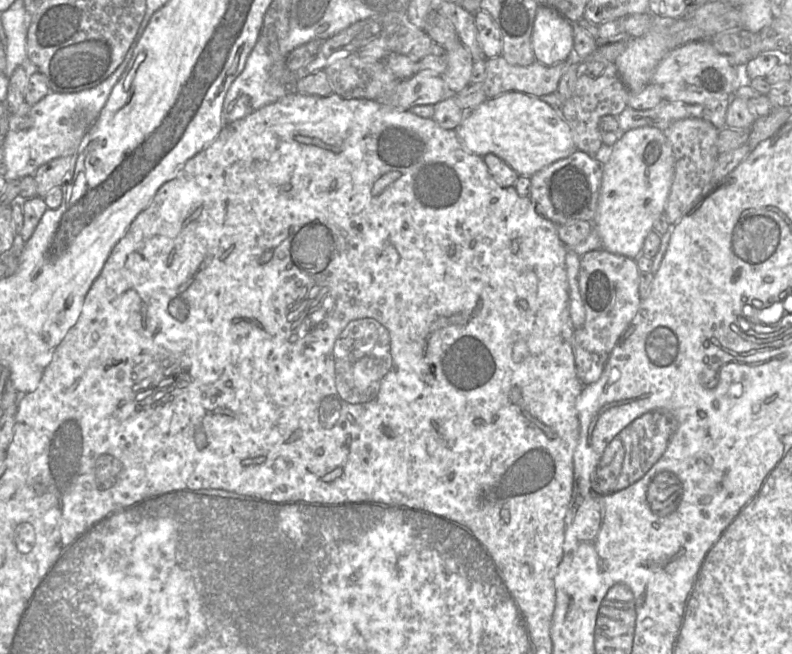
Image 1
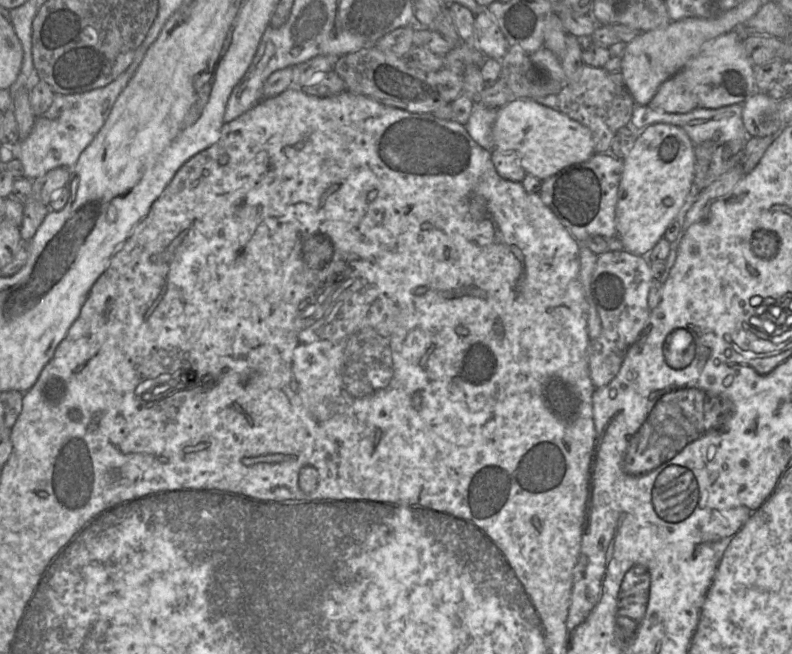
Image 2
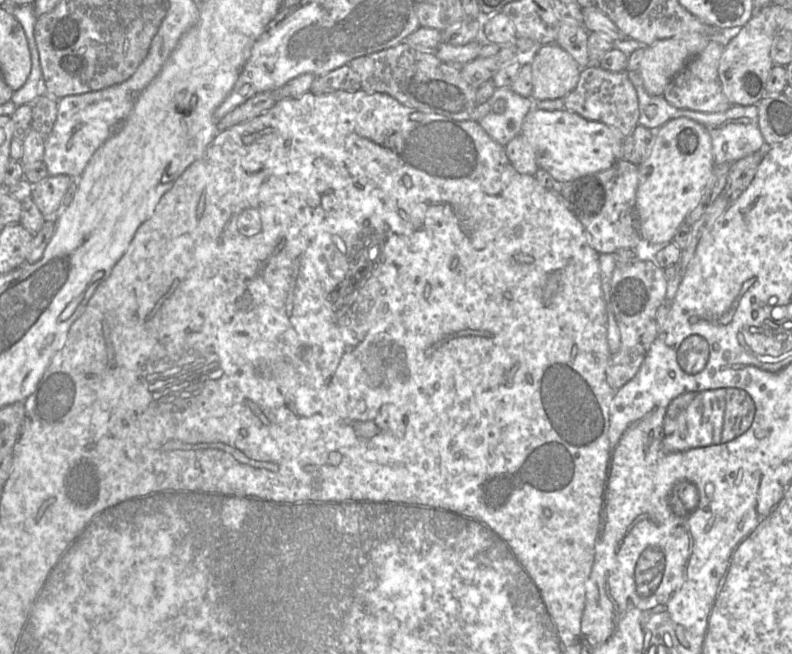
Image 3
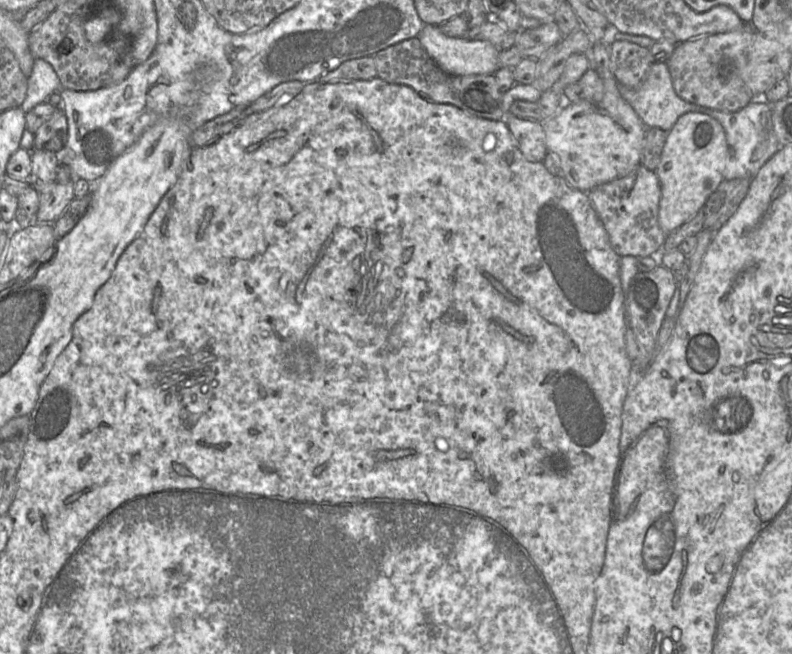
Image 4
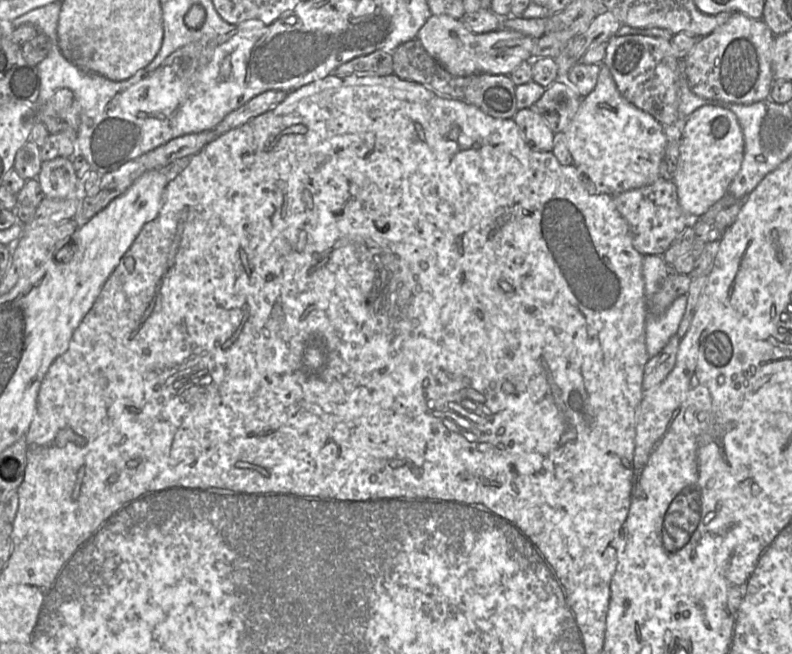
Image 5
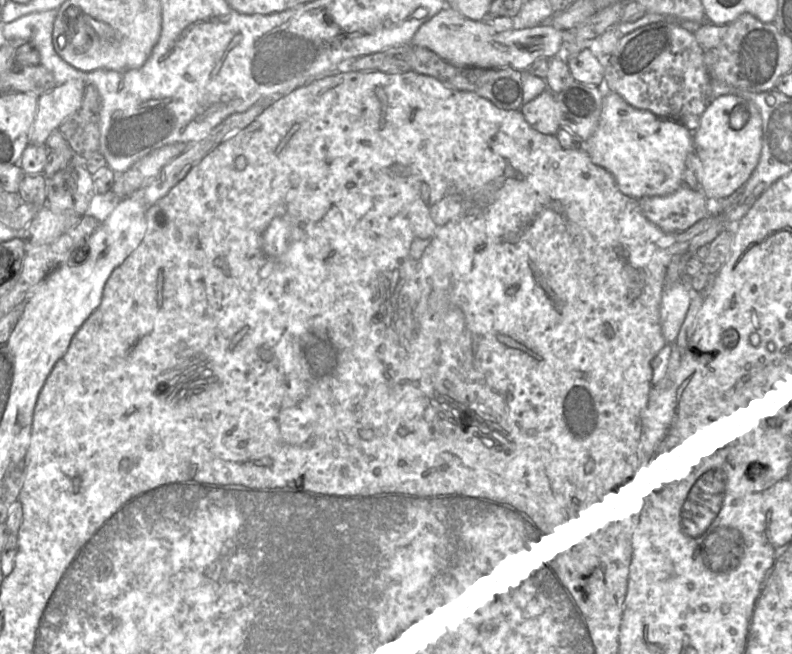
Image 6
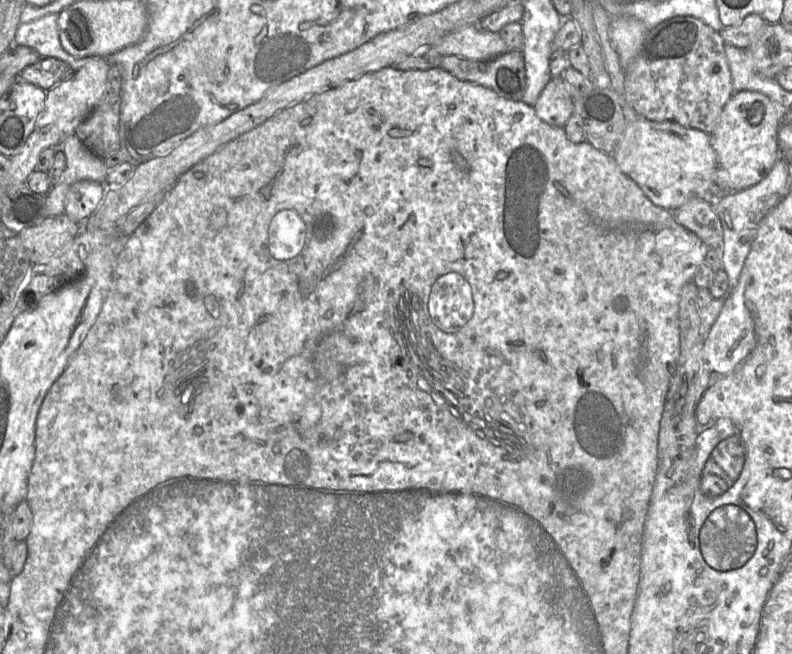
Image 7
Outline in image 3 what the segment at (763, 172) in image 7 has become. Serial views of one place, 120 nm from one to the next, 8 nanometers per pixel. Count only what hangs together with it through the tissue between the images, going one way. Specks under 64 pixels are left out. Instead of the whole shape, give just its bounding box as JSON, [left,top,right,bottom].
[636,117,715,244]

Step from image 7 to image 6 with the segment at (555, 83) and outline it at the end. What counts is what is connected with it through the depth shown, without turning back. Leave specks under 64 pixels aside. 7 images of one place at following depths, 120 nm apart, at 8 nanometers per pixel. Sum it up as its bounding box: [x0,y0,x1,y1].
[520,89,561,135]

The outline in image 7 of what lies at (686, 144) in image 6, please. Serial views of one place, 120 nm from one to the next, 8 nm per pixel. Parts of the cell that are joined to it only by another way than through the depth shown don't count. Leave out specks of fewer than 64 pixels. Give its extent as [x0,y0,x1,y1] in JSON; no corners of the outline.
[612,117,717,211]

